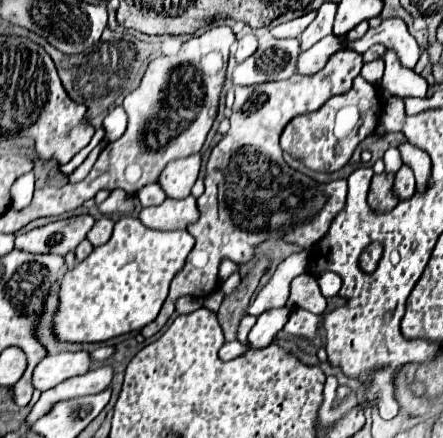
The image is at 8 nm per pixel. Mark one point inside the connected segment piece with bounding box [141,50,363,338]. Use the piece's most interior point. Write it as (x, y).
(251, 195)

